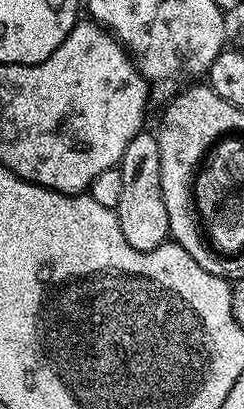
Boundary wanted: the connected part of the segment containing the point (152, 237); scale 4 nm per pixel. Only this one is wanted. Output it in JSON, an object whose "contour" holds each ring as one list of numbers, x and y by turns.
{"contour":[[141,132,126,144,118,169,122,172,122,197,116,205,116,223,126,236,130,248,150,252,169,241,170,220,166,216,166,200,162,196,162,164,160,163,160,139,155,133]]}

